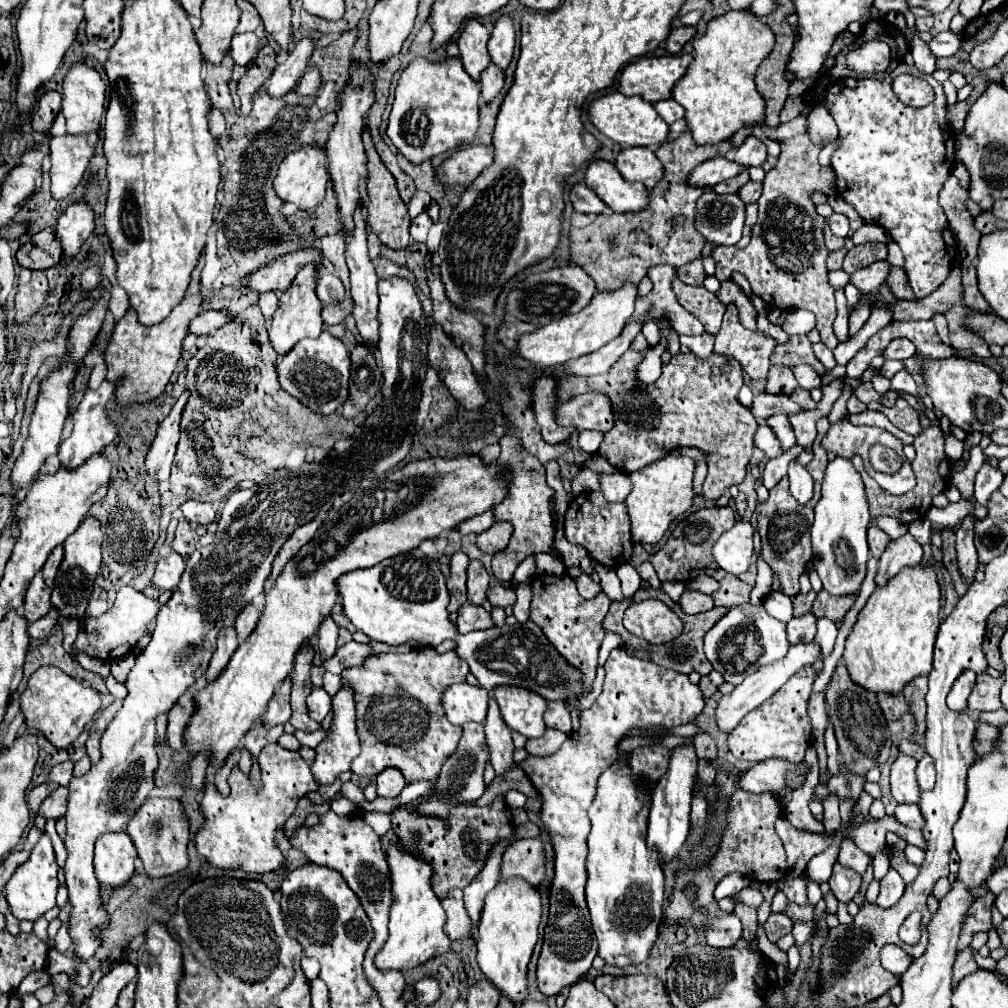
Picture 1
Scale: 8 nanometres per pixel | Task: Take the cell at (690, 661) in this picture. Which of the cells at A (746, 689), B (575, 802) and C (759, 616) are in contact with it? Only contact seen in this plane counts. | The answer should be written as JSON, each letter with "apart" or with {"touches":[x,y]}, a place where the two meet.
{"A":"apart","B":{"touches":[652,662]},"C":{"touches":[705,635]}}

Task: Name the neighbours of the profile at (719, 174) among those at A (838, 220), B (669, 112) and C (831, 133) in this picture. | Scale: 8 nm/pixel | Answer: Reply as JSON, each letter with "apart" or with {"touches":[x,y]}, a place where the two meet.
{"A":"apart","B":"apart","C":"apart"}

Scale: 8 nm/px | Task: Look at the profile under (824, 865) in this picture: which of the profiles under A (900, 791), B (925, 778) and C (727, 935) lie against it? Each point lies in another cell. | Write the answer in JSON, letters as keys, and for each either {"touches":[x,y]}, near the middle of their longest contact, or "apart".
{"A":"apart","B":"apart","C":"apart"}

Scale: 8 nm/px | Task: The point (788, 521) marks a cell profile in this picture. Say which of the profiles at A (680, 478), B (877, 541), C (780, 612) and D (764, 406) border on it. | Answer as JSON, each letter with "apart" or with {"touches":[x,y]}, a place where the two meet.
{"A":"apart","B":"apart","C":{"touches":[784,594]},"D":"apart"}

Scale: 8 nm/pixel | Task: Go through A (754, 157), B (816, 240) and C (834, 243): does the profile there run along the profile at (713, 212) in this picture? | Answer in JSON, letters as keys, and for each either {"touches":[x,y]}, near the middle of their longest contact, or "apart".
{"A":"apart","B":{"touches":[721,245]},"C":"apart"}

